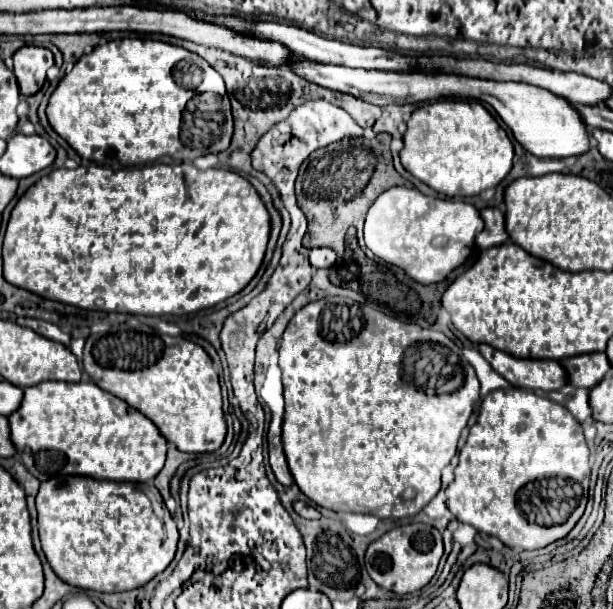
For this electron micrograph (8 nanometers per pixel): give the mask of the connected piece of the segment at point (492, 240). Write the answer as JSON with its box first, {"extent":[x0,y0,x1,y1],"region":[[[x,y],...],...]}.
{"extent":[476,208,508,248],"region":[[[486,208],[482,210],[482,218],[484,218],[484,230],[480,238],[476,238],[476,244],[480,248],[492,248],[504,244],[508,240],[504,212],[500,208]]]}

